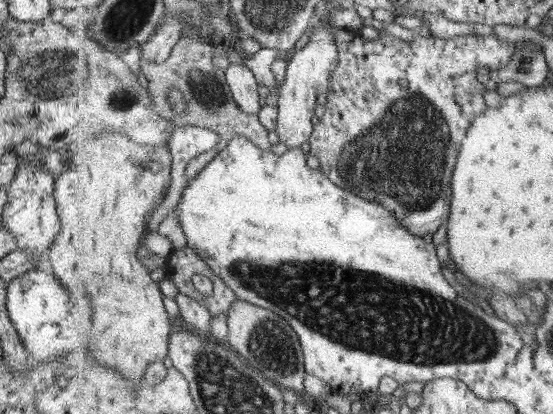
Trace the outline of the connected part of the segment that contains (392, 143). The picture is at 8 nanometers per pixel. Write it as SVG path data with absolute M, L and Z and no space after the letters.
M346 29L336 30L336 42L339 46L340 62L337 69L332 73L330 81L330 90L327 93L327 102L325 103L325 113L319 119L319 123L314 126L309 145L309 155L314 156L321 163L319 168L323 170L339 187L345 191L355 192L355 195L364 199L377 201L391 210L393 217L399 217L400 223L414 234L423 235L429 231L433 235L440 225L445 225L449 211L451 211L451 199L453 199L452 181L454 178L454 168L458 162L458 155L462 143L471 124L477 117L483 115L491 106L486 99L485 85L477 79L477 69L479 65L487 65L491 69L501 69L506 66L516 52L517 45L511 45L505 41L496 39L494 36L474 36L473 34L461 35L459 38L441 39L441 37L421 35L414 32L411 41L402 41L400 38L391 34L379 35L376 39L365 39L363 35L356 34L355 31Z

